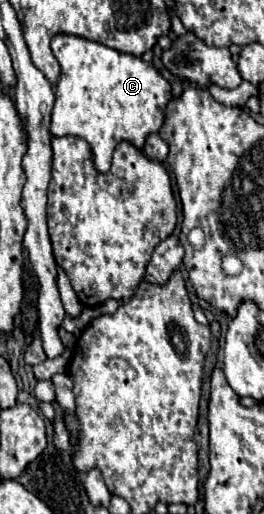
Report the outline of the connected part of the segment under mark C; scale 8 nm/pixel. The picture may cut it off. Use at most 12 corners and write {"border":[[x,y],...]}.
{"border":[[73,34],[51,134],[87,140],[99,172],[161,128],[153,64]]}

